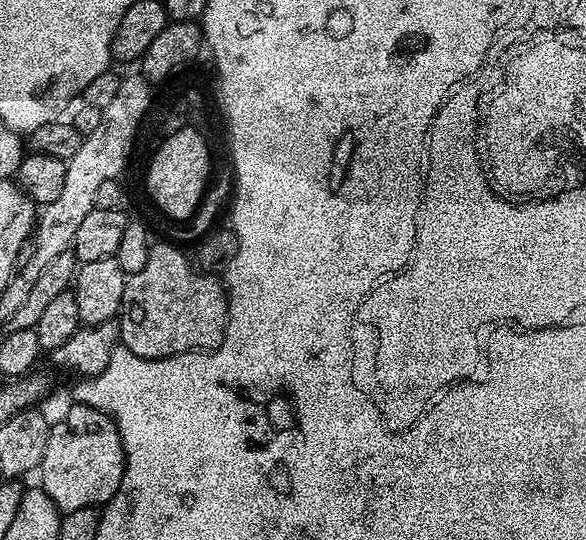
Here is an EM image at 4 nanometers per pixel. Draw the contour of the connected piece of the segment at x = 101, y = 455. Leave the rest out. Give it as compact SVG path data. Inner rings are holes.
M76 403L71 407L72 413L66 414L64 421L49 428L46 452L38 470L39 488L50 495L61 514L107 505L124 474L124 448L116 422L89 405Z

